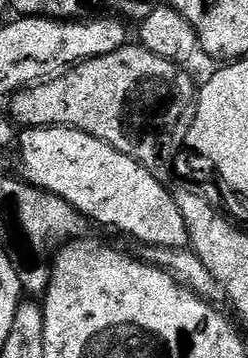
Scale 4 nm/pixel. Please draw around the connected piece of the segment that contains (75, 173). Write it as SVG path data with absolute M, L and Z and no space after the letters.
M37 127L19 132L19 147L20 167L24 170L23 178L41 192L65 199L74 210L81 211L86 218L93 219L104 227L117 227L122 234L145 243L145 248L184 249L189 246L186 221L182 221L182 213L174 201L171 190L165 184L159 183L138 161L118 153L118 149L114 149L106 141L98 141L98 137L90 137L73 127Z

